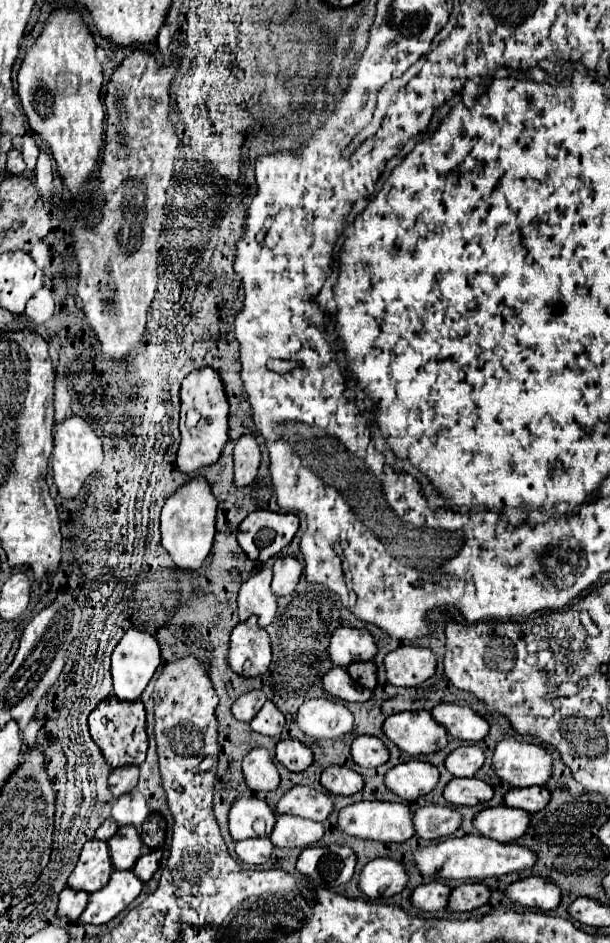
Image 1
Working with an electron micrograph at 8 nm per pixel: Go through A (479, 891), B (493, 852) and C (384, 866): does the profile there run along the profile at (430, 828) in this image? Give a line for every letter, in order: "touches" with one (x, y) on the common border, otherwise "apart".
A: apart
B: touches (445, 838)
C: apart

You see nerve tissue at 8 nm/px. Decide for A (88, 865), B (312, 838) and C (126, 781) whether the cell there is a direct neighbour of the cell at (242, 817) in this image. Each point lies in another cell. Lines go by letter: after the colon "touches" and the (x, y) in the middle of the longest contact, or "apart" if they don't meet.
A: apart
B: touches (274, 825)
C: apart

